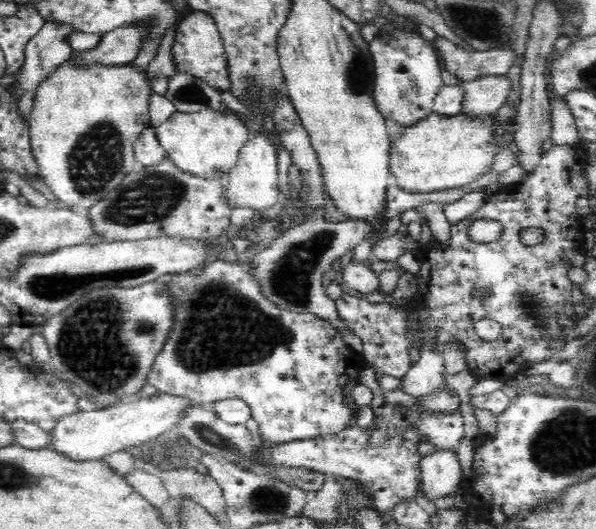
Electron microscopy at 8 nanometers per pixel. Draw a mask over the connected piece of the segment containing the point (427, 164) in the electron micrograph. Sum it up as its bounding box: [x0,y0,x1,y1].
[388,114,515,194]

